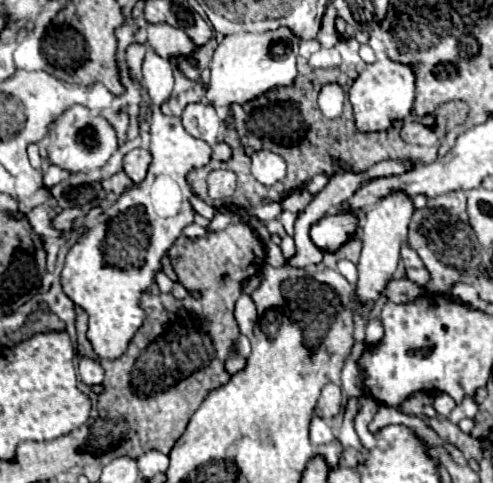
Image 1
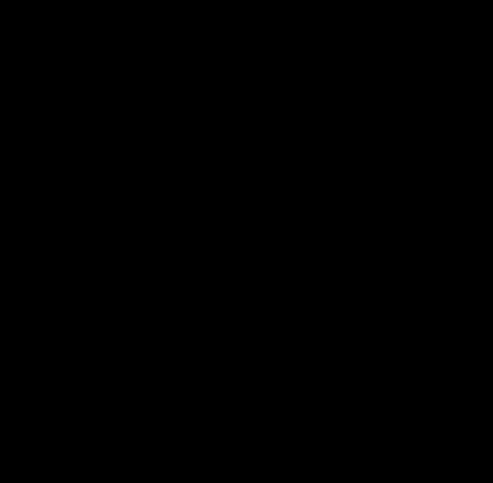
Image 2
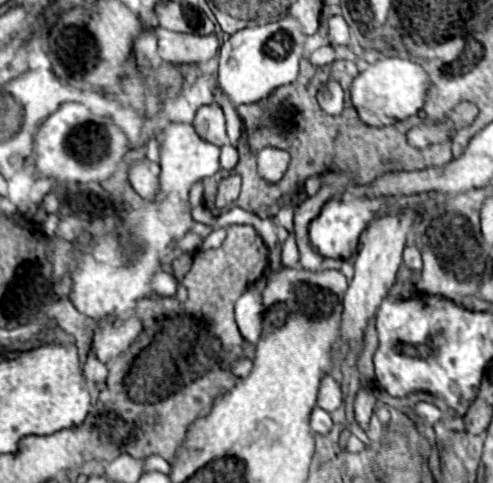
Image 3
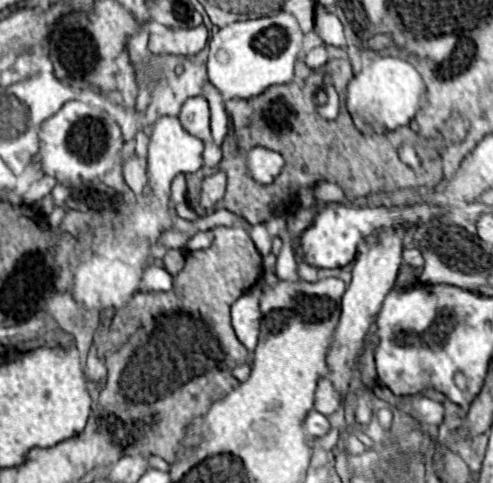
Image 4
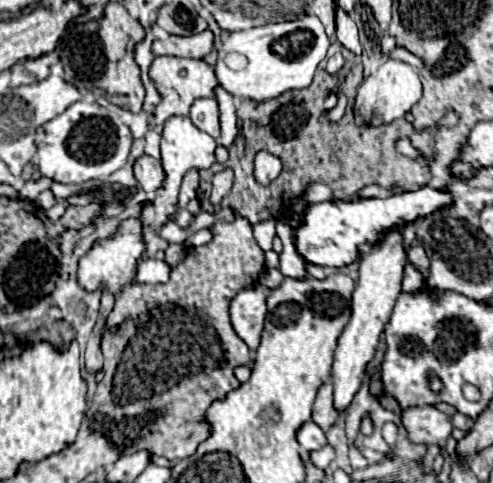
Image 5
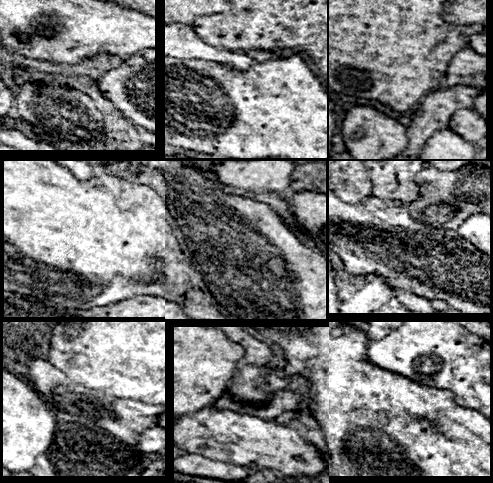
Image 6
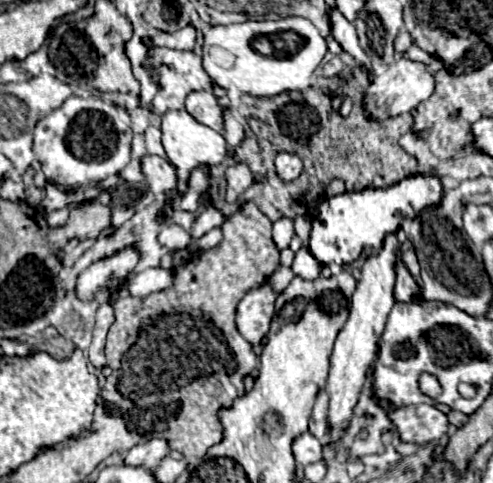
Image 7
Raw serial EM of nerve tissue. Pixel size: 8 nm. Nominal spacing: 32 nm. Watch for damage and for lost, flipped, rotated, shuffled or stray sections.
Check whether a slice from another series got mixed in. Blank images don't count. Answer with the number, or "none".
6

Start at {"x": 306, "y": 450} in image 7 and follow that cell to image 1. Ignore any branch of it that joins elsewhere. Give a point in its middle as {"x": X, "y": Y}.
{"x": 321, "y": 433}

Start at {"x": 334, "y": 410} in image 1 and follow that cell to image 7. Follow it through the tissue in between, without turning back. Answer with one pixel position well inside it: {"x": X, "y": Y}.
{"x": 319, "y": 427}

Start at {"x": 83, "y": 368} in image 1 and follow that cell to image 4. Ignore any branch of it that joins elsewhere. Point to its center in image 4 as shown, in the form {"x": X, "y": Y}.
{"x": 96, "y": 368}

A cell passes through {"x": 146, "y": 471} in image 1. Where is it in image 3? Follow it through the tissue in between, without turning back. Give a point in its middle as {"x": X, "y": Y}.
{"x": 155, "y": 463}

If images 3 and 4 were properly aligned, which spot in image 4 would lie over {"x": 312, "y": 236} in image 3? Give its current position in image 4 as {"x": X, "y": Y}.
{"x": 307, "y": 246}

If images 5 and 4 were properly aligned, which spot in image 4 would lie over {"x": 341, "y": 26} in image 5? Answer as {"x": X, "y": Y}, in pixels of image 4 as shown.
{"x": 322, "y": 22}

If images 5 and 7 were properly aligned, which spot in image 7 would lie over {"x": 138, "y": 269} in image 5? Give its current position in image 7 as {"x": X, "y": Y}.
{"x": 138, "y": 279}

